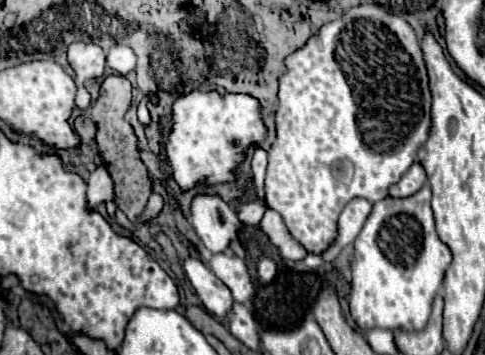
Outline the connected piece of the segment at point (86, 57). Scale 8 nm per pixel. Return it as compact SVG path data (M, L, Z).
M75 42L69 46L67 58L77 74L77 80L101 80L105 76L107 54L95 44Z

